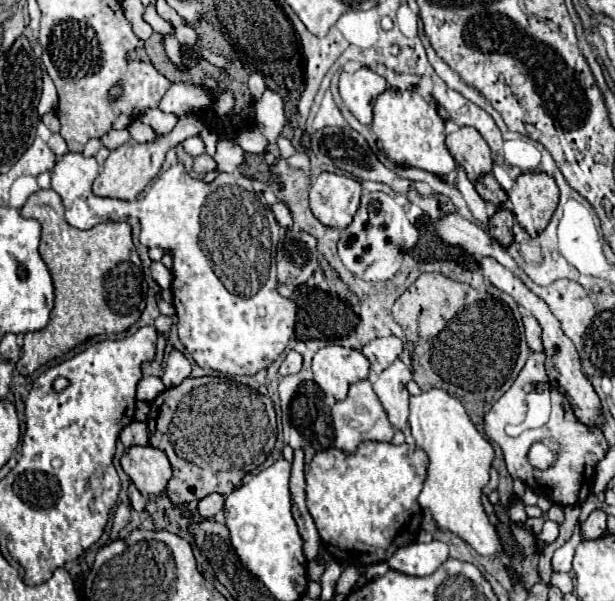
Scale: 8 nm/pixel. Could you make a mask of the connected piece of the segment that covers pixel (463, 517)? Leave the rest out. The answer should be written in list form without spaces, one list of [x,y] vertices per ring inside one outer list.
[[[428,390],[418,396],[410,396],[410,430],[428,458],[428,478],[418,496],[424,512],[432,514],[440,528],[450,530],[468,542],[478,554],[490,556],[500,550],[500,542],[494,526],[482,508],[482,488],[488,484],[490,464],[494,460],[492,444],[474,428],[460,400],[444,390]]]

